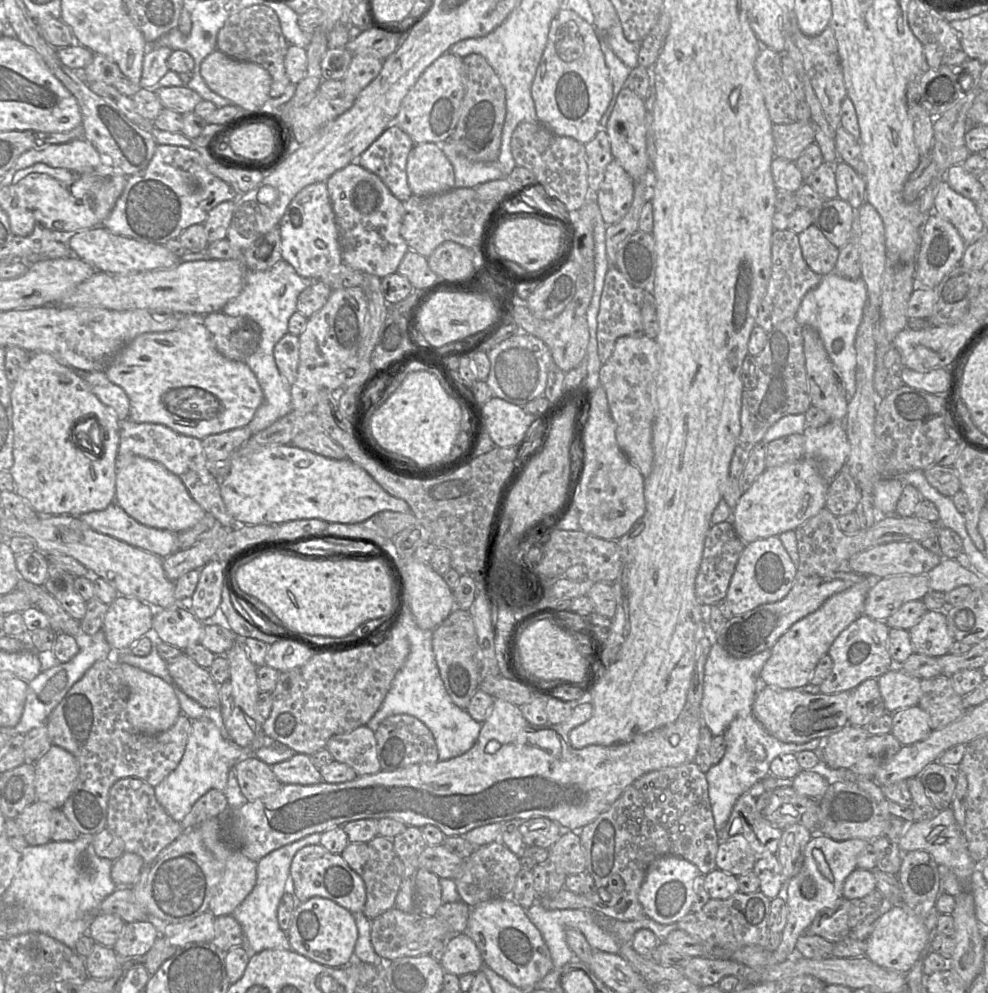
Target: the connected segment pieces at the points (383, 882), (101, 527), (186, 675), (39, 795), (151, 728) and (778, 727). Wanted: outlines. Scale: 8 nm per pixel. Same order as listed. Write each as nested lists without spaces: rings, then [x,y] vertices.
[[[377,835],[368,842],[348,843],[340,854],[349,867],[364,881],[366,902],[362,913],[370,920],[395,907],[403,880],[404,866],[394,850],[392,839]]]
[[[116,502],[104,510],[84,513],[78,517],[93,530],[153,553],[162,559],[179,550],[178,533],[143,525]]]
[[[185,653],[167,661],[171,677],[178,687],[205,709],[216,709],[220,705],[219,685],[208,669],[199,666]]]
[[[52,745],[34,765],[36,800],[61,809],[78,777],[76,758],[64,748]]]
[[[120,663],[128,687],[126,718],[132,729],[145,735],[156,735],[170,729],[182,714],[179,700],[171,685],[163,679],[126,663]]]
[[[764,686],[752,706],[755,719],[773,737],[784,743],[802,744],[816,738],[827,738],[848,725],[847,704],[852,691],[836,694],[810,694],[797,689]]]

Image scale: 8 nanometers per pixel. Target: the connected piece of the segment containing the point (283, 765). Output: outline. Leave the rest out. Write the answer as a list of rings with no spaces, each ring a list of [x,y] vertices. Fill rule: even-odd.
[[[294,754],[290,759],[270,766],[282,784],[314,785],[322,781],[310,755]]]

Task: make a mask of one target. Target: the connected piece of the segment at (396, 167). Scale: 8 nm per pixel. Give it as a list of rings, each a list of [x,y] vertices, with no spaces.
[[[391,124],[359,156],[356,162],[364,169],[376,174],[391,193],[401,202],[412,195],[408,185],[407,158],[415,143],[396,124]]]

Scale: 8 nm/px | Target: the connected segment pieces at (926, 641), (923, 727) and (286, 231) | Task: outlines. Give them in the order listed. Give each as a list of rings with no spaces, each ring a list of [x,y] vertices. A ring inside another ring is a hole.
[[[928,610],[908,631],[913,651],[930,657],[948,654],[955,641],[949,633],[944,611]]]
[[[918,705],[892,713],[891,734],[902,746],[927,738],[932,732],[928,714]]]
[[[326,182],[310,184],[296,194],[279,222],[279,230],[282,259],[293,266],[299,276],[319,280],[322,275],[343,263],[339,244],[339,231]]]

